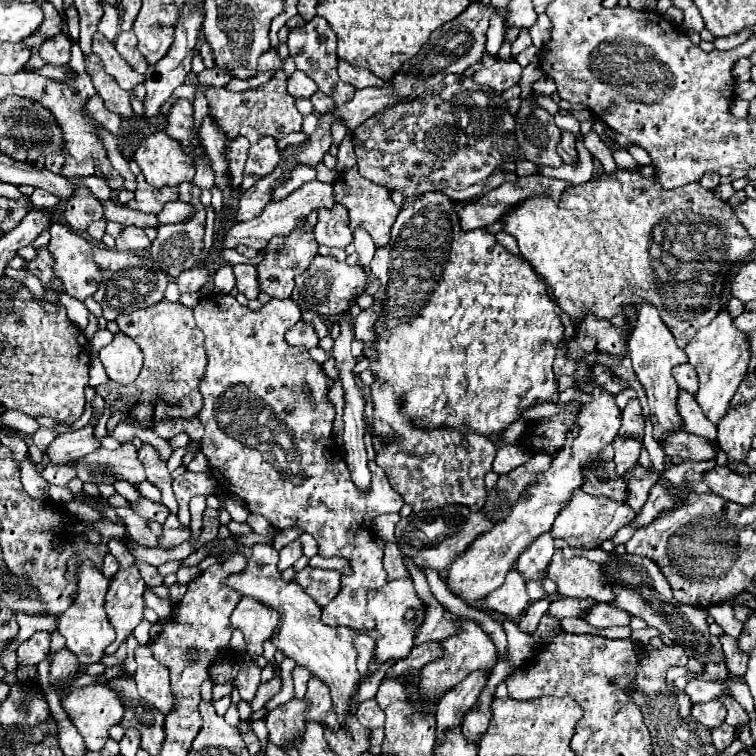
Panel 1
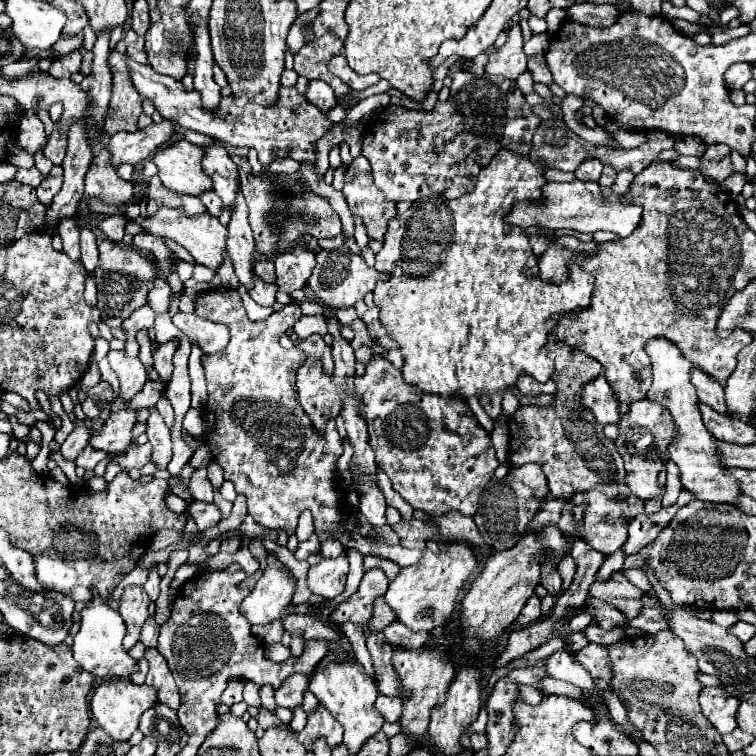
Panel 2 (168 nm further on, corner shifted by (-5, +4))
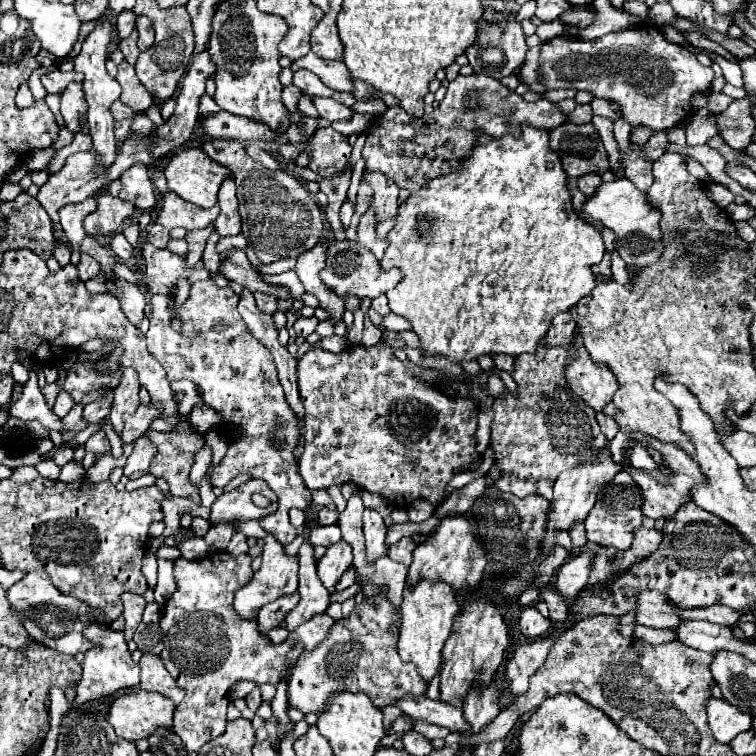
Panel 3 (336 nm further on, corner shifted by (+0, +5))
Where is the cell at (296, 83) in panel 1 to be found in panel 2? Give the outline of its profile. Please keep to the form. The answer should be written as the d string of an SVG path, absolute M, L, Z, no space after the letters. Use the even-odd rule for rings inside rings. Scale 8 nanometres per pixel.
M310 80L304 96L308 98L308 102L312 102L314 106L318 106L322 112L326 112L326 110L330 110L330 108L336 106L336 94L322 80Z

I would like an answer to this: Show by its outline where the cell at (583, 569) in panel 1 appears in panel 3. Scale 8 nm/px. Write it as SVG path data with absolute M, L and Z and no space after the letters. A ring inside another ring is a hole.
M657 591L641 593L637 597L635 613L637 613L637 623L653 629L677 631L679 625L685 621L677 615L677 605Z

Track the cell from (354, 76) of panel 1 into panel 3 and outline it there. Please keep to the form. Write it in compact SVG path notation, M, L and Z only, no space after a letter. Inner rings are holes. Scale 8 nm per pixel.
M309 53L307 57L291 63L293 73L299 69L307 69L307 71L315 73L329 89L335 89L335 91L351 91L353 89L351 75L347 73L347 67L343 61L323 61L319 57L315 57L315 53Z

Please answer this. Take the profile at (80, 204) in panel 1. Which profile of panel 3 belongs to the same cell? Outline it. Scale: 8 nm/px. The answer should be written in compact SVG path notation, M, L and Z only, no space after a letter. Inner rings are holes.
M81 255L81 261L77 265L77 271L79 271L79 279L85 283L85 281L97 277L101 273L101 267L99 267L99 263L95 259L91 259L87 255Z

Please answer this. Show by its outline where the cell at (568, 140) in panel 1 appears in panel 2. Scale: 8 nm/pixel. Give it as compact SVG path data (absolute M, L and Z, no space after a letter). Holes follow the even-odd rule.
M586 158L578 168L576 168L576 178L580 178L580 180L594 180L594 182L598 182L598 178L600 178L600 174L602 174L602 168L604 168L604 164L598 160L598 158Z

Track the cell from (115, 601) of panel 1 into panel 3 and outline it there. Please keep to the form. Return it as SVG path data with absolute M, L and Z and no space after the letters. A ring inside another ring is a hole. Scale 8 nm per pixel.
M123 593L121 601L123 601L123 617L125 617L125 623L127 623L125 625L125 641L131 641L137 625L141 623L145 599L141 595L135 595L135 593Z

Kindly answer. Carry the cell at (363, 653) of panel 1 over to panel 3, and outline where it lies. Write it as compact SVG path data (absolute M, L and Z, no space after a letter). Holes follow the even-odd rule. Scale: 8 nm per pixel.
M405 697L405 701L399 701L399 707L411 719L421 719L439 727L447 727L453 733L463 733L471 729L471 725L463 719L463 711L449 703L431 701L429 697Z

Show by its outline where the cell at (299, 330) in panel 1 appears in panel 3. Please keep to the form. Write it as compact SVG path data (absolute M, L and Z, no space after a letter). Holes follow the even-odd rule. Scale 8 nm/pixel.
M297 317L297 319L295 319L295 323L293 323L293 329L295 329L295 333L297 333L297 335L307 337L309 333L313 333L313 331L315 331L317 323L319 323L319 319L317 319L317 317L309 317L309 319L305 319L305 317Z

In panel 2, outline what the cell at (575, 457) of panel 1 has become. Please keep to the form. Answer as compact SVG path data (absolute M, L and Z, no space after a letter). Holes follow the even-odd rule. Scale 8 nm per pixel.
M604 374L594 378L582 388L582 406L590 410L598 424L618 424L620 420L620 402L614 398Z

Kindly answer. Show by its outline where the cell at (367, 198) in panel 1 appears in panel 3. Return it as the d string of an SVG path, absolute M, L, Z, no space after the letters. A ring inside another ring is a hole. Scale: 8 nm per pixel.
M365 173L365 179L375 191L371 207L377 211L377 221L395 219L399 207L399 187L395 185L395 181L385 177L383 173Z

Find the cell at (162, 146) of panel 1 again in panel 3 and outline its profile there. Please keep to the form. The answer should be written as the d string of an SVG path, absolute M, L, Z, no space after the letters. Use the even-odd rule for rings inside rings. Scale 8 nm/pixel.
M187 147L177 151L173 157L169 157L167 165L165 165L165 177L167 177L167 187L177 193L179 197L183 197L185 201L199 205L199 207L213 207L217 203L217 193L219 187L225 179L233 179L233 173L227 167L221 167L219 163L211 161L211 157L207 157L201 149L195 147Z

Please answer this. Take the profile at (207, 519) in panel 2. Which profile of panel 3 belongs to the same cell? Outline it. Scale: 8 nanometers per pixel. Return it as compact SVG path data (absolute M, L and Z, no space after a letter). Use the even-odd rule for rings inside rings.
M253 479L245 485L239 485L235 491L231 493L223 493L211 507L211 521L213 523L225 523L225 521L245 521L245 519L261 519L265 511L265 517L277 511L277 495L275 491L261 479ZM253 493L261 493L263 497L269 499L269 505L257 507L251 501Z

